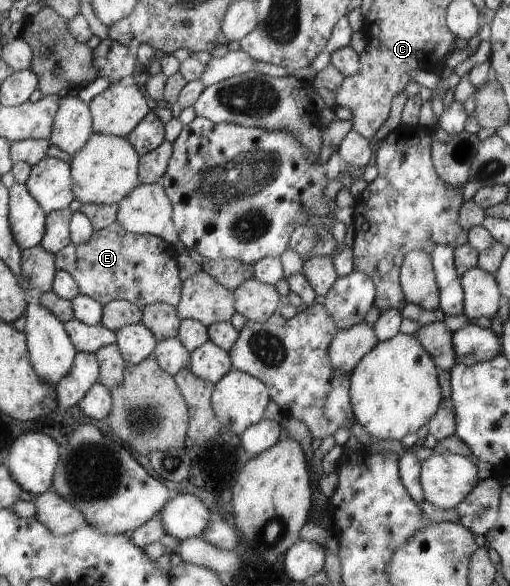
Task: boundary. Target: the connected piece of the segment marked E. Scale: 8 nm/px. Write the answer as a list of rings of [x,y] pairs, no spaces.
[[[116,221],[101,230],[94,230],[92,237],[85,244],[70,243],[62,251],[55,253],[55,266],[57,270],[67,271],[75,279],[80,294],[99,301],[103,306],[110,304],[112,300],[126,300],[140,309],[156,302],[177,306],[181,300],[180,287],[183,287],[176,265],[177,251],[174,245],[161,237],[132,233]]]

